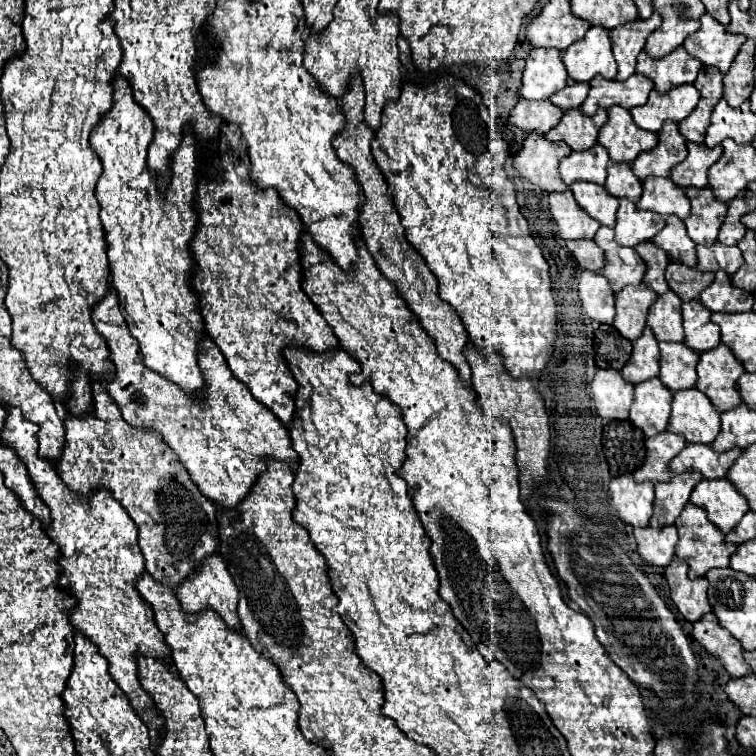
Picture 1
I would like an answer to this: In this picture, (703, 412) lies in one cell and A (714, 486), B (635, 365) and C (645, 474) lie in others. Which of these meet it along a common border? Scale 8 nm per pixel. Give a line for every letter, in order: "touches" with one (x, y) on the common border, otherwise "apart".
A: apart
B: apart
C: touches (679, 434)

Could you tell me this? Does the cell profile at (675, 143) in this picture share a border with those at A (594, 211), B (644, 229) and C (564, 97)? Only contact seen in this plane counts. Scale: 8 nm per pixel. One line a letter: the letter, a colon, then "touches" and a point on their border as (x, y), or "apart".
A: apart
B: apart
C: apart

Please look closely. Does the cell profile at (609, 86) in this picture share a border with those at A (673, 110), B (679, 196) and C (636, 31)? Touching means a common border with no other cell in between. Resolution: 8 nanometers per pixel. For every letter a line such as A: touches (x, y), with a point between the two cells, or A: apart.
A: touches (644, 104)
B: apart
C: touches (625, 79)

